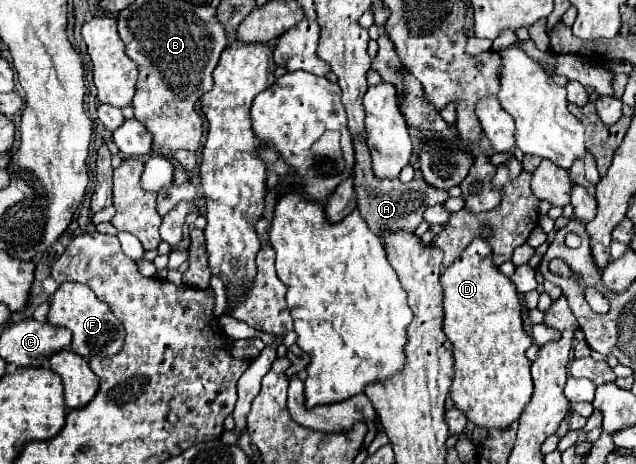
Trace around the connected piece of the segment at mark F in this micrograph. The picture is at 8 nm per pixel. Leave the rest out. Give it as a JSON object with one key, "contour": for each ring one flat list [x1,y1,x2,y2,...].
{"contour":[[62,283,58,287,58,291,50,297,48,323,68,327,72,331,70,349,86,359,94,355,102,355,102,357,116,355,122,349,126,335,122,323,112,315,110,307,104,301,100,301,88,285,82,283]]}

